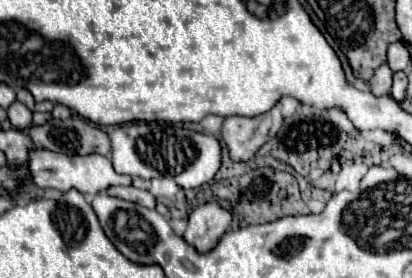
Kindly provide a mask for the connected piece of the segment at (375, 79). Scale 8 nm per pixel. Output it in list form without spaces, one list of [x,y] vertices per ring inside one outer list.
[[[383,63],[381,67],[377,67],[377,71],[373,73],[373,77],[369,79],[371,93],[377,95],[377,97],[389,95],[389,91],[391,91],[391,77],[393,77],[393,71],[389,69],[387,63]]]

